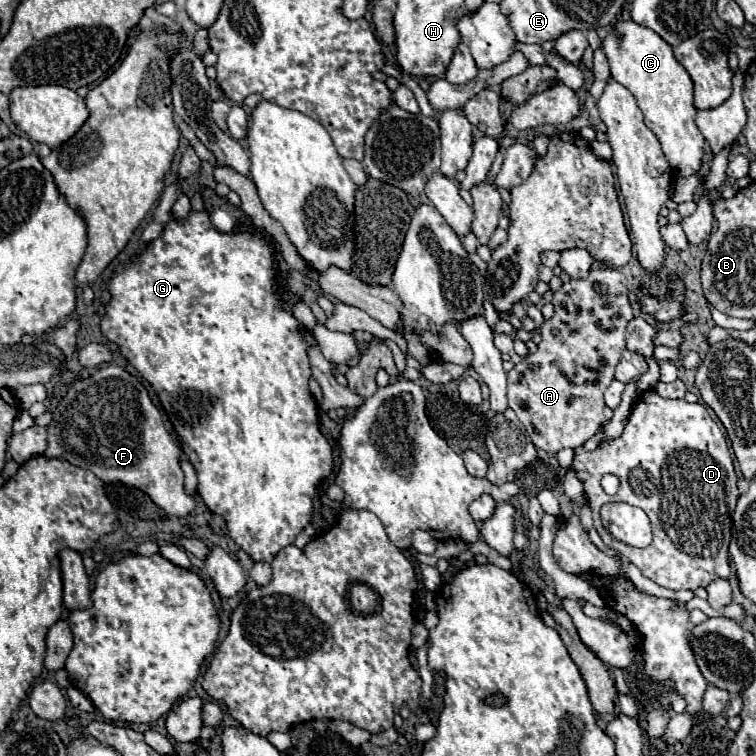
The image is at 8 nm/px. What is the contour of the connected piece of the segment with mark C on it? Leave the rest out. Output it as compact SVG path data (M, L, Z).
M619 18L603 40L603 52L609 60L611 76L635 96L637 106L645 116L645 126L659 138L677 176L699 172L705 138L695 126L697 108L693 106L693 82L687 70L675 60L671 46L651 28Z

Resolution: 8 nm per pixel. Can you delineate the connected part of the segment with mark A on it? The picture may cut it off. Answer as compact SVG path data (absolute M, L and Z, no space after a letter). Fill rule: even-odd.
M597 268L597 270L591 270L591 272L589 272L589 278L585 278L585 280L569 280L569 282L565 282L565 284L555 292L555 296L553 296L553 300L551 300L551 304L555 306L555 314L553 314L549 320L545 320L545 324L543 324L543 328L541 328L541 342L539 342L539 346L537 346L537 352L531 354L531 356L527 356L521 364L517 364L511 372L507 372L507 384L509 384L509 386L507 386L507 398L509 398L509 408L517 414L519 422L525 426L525 430L527 430L527 434L531 436L533 444L535 444L537 448L549 452L549 454L557 454L557 452L563 450L563 448L579 448L579 446L583 446L589 438L595 436L595 432L599 430L599 424L603 424L603 420L605 420L605 416L603 416L603 406L605 406L605 402L603 402L603 392L605 392L605 388L607 388L607 386L611 384L611 380L613 380L615 364L619 362L621 350L625 348L625 326L627 326L627 322L633 318L633 310L631 310L629 300L627 300L627 288L625 288L623 282L627 282L625 276L623 276L619 270L613 270L613 268Z

